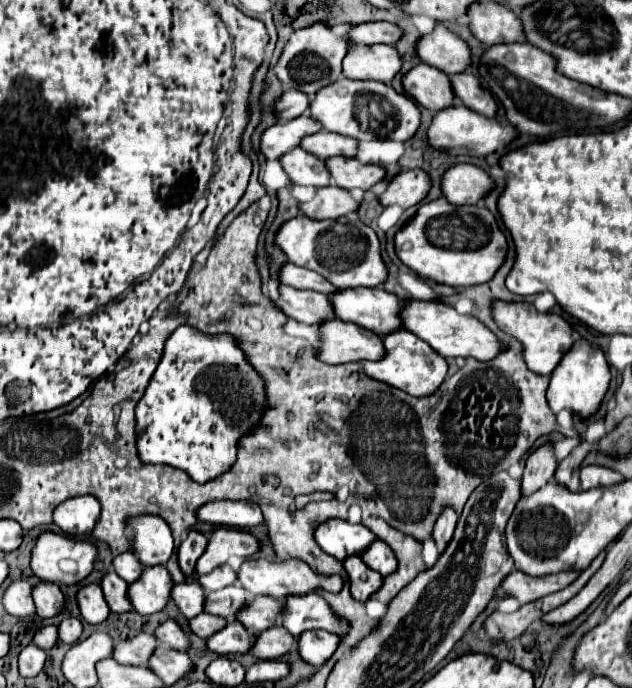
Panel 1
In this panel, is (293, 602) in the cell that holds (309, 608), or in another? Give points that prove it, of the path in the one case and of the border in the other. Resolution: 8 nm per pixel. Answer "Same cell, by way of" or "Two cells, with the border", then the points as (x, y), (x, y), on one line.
Same cell, by way of (301, 605)

